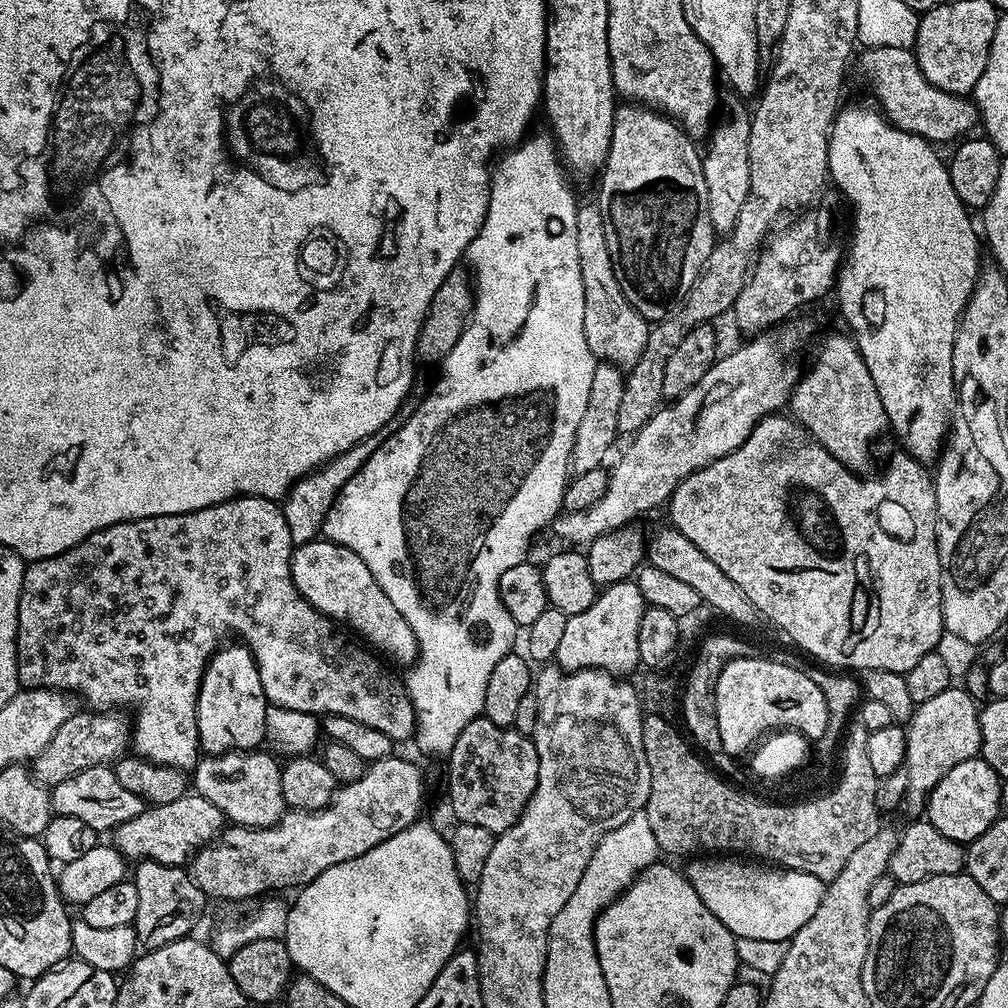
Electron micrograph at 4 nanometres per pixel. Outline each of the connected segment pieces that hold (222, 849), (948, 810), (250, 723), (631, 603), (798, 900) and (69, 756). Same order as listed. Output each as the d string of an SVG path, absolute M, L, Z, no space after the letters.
M393 754L384 760L371 761L364 773L354 782L340 784L332 801L326 807L313 812L285 811L283 818L269 828L225 827L222 835L201 848L190 864L190 875L205 896L216 900L248 900L251 896L272 894L275 888L299 889L318 874L338 862L358 858L374 846L386 842L394 834L412 827L421 819L420 807L424 804L424 780L420 772L408 760L399 760Z
M983 760L959 762L930 792L926 819L946 838L965 846L977 840L1001 815L1000 786L1002 778Z
M240 642L217 648L204 671L196 703L199 751L210 756L221 756L224 752L259 749L263 745L260 743L266 740L264 727L268 723L269 707L252 651Z
M635 579L620 580L617 584L609 584L597 595L596 600L582 614L574 614L566 622L566 630L556 651L555 663L565 672L577 672L583 668L597 668L613 674L628 674L638 668L638 622L642 622L642 614L646 605L638 590Z
M692 858L687 861L686 875L698 898L737 938L754 938L755 940L791 940L792 935L818 910L824 896L825 881L814 874L795 872L792 868L765 866L760 862L749 862L744 858Z
M83 710L77 711L62 726L58 734L50 738L48 745L35 756L30 767L37 780L45 786L66 782L82 770L108 766L117 758L125 755L130 744L130 720L127 715L116 710Z

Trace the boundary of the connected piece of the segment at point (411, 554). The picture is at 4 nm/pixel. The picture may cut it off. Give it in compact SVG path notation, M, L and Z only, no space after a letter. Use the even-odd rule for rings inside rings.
M551 135L532 136L521 140L515 146L509 147L503 153L504 156L500 161L495 161L494 167L490 172L488 182L488 208L484 212L484 221L482 222L478 234L468 244L466 253L466 264L470 269L471 275L474 277L474 307L470 313L470 323L461 331L455 345L448 352L442 361L442 367L439 369L440 377L432 384L432 389L424 396L424 401L413 410L408 416L408 421L401 426L397 432L388 432L384 437L382 446L378 446L378 450L374 450L374 454L370 454L370 458L365 460L362 470L358 470L358 474L354 474L354 478L350 478L350 482L346 482L346 486L342 486L342 490L338 494L338 498L330 506L330 510L324 519L324 527L322 529L323 539L333 540L335 544L346 546L350 550L354 550L354 554L358 554L358 558L362 558L362 562L366 562L366 567L370 569L370 574L374 574L374 578L378 582L378 586L382 586L382 590L386 594L386 598L390 598L390 602L394 602L394 610L398 610L398 614L402 614L402 618L406 620L414 638L416 639L416 658L414 663L407 669L406 687L408 697L412 699L412 709L416 711L416 731L414 733L414 744L417 744L424 752L433 752L440 758L447 757L450 750L454 750L454 742L458 742L458 734L462 734L462 730L466 730L466 726L470 726L470 722L475 720L477 716L484 711L484 699L486 698L486 682L490 682L490 673L494 670L494 666L498 666L498 662L502 662L502 658L509 655L513 651L512 643L516 640L516 632L518 633L518 625L514 622L514 618L510 618L510 614L500 601L500 592L497 590L498 582L502 578L502 574L506 574L506 570L510 570L510 566L518 566L525 563L528 552L528 543L532 540L532 535L539 528L544 529L551 525L553 519L560 515L562 505L564 503L564 486L570 479L570 469L568 462L572 457L572 442L574 434L577 430L577 424L581 421L581 416L586 408L586 398L589 397L590 381L594 378L594 370L597 366L596 355L590 350L590 346L584 337L584 291L582 290L582 272L578 270L578 222L576 221L576 210L578 207L578 199L570 192L568 186L569 177L566 175L566 169L558 155L558 149Z

